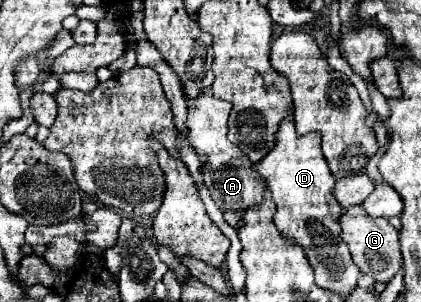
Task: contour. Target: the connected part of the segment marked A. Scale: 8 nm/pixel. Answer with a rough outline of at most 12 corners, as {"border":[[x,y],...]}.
{"border":[[188,102],[190,140],[212,200],[230,226],[264,200],[266,184],[228,142],[232,104]]}

